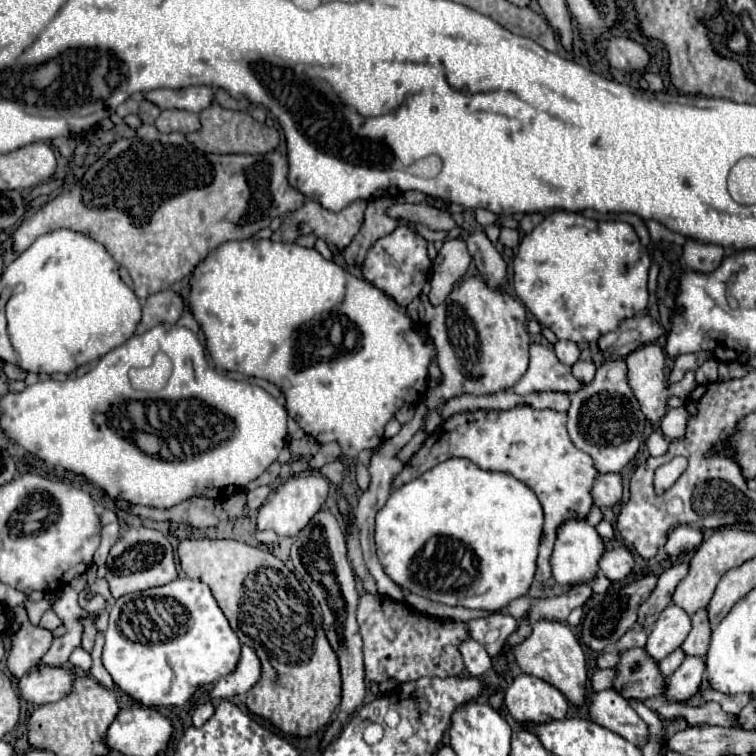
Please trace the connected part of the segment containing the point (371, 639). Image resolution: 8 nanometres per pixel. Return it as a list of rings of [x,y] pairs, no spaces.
[[[369,592],[359,598],[357,622],[363,636],[365,678],[371,682],[411,682],[423,676],[449,678],[463,674],[465,664],[459,646],[471,638],[469,630],[465,628],[467,622],[429,616],[405,602],[395,602],[381,594],[373,596]]]

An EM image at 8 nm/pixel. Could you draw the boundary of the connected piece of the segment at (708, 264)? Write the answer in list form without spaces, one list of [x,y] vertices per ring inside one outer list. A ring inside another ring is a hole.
[[[687,240],[683,248],[683,262],[685,268],[695,272],[713,272],[721,266],[725,258],[725,250],[717,244],[699,244],[695,240]]]

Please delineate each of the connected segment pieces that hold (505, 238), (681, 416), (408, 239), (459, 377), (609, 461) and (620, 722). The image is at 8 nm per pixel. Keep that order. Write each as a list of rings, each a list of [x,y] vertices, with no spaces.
[[[503,228],[501,236],[499,236],[499,242],[509,246],[509,248],[515,248],[519,244],[519,232],[513,230],[513,228]]]
[[[675,408],[675,410],[667,410],[667,414],[661,420],[661,430],[665,434],[665,438],[673,440],[673,438],[683,438],[685,436],[685,424],[687,424],[687,410]]]
[[[399,226],[393,230],[393,234],[377,240],[377,244],[369,248],[361,266],[365,280],[393,296],[401,306],[411,304],[421,294],[421,288],[429,278],[429,270],[431,260],[427,258],[427,240],[409,230],[407,226]]]
[[[465,278],[439,306],[427,306],[425,324],[437,346],[437,364],[443,380],[425,394],[428,414],[425,432],[433,434],[444,420],[437,411],[439,404],[463,394],[495,394],[511,390],[529,368],[529,334],[525,306],[505,290],[491,290],[479,278]]]
[[[611,358],[597,368],[593,382],[581,384],[581,388],[571,396],[567,430],[573,444],[587,452],[595,460],[599,472],[621,472],[637,454],[643,432],[645,416],[633,390],[629,388],[627,364],[623,358]]]
[[[613,690],[595,692],[589,700],[589,714],[593,722],[623,736],[637,748],[649,742],[647,722],[643,722],[639,714],[629,706],[629,702]]]

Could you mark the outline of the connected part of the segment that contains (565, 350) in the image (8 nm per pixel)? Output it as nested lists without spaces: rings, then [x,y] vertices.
[[[559,340],[559,342],[555,344],[555,354],[557,354],[557,358],[559,358],[563,364],[569,364],[569,366],[573,366],[573,364],[579,360],[579,356],[581,356],[581,350],[579,350],[579,346],[577,346],[575,342]]]

